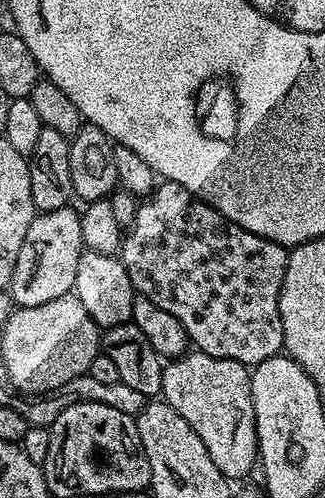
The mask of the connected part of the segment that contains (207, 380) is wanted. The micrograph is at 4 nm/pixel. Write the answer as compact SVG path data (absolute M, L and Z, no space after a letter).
M197 350L171 359L163 367L161 399L196 434L200 434L200 442L212 454L212 462L216 462L216 470L224 474L227 480L237 482L241 476L255 471L259 463L258 431L256 430L256 410L252 402L251 369L240 362L232 362L228 358L212 358Z

